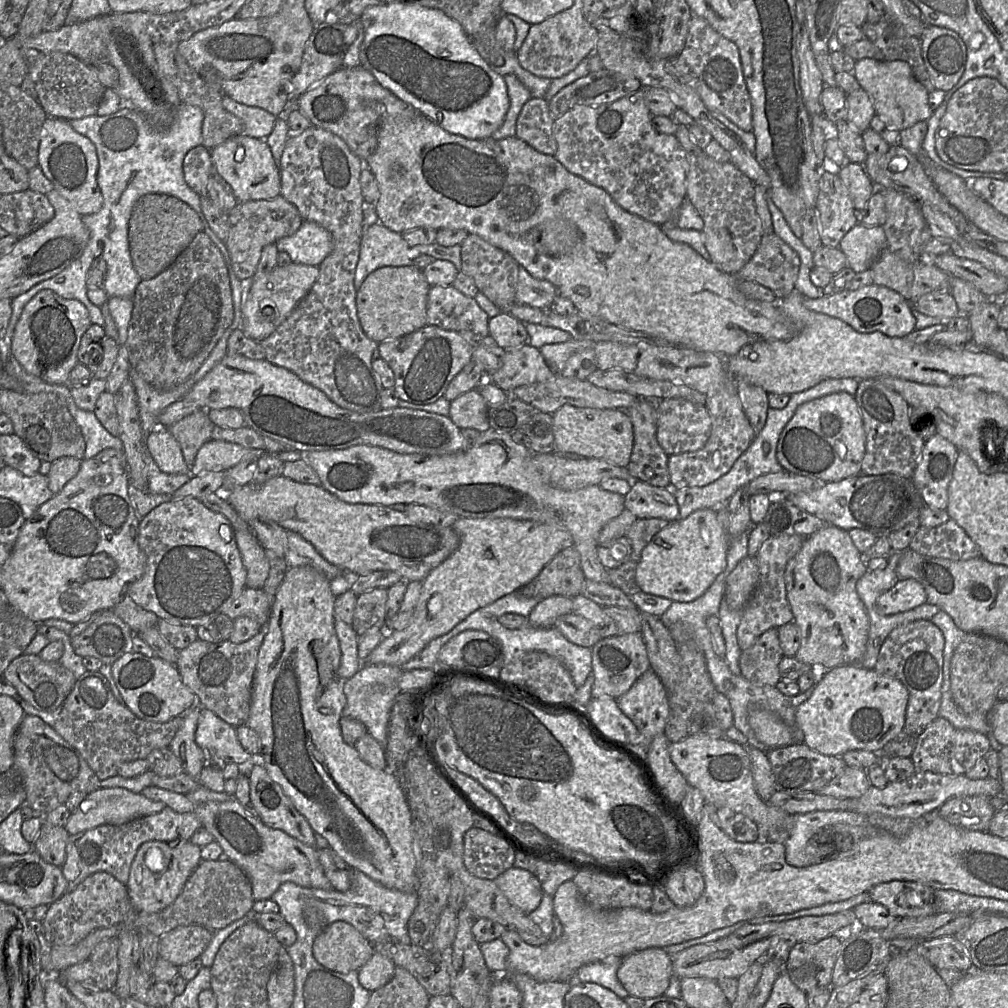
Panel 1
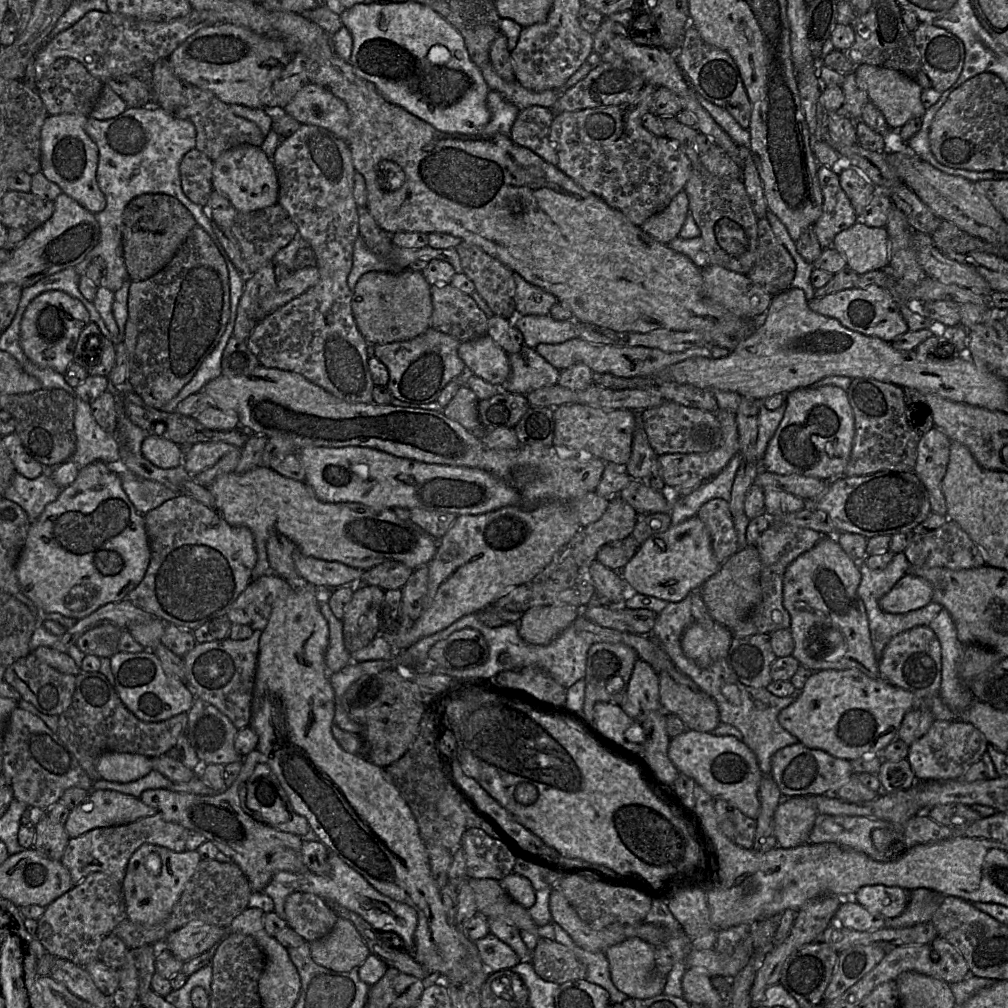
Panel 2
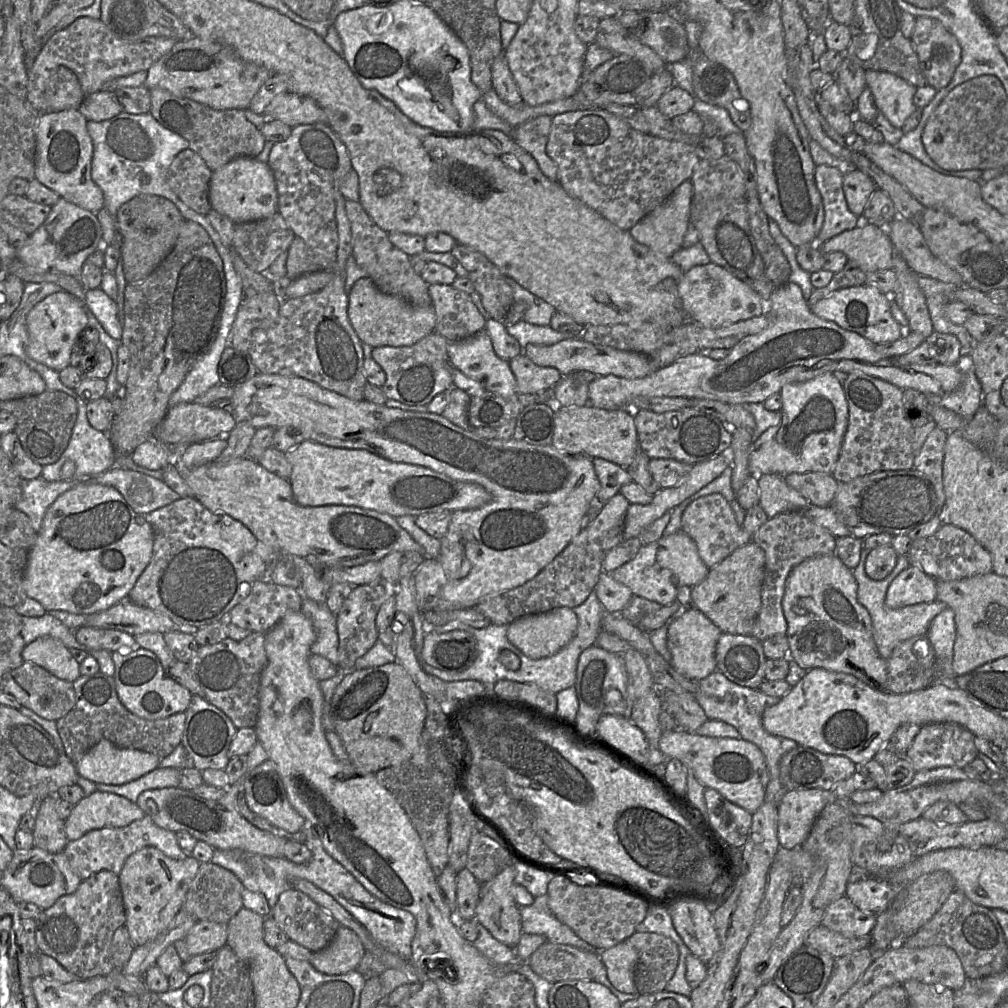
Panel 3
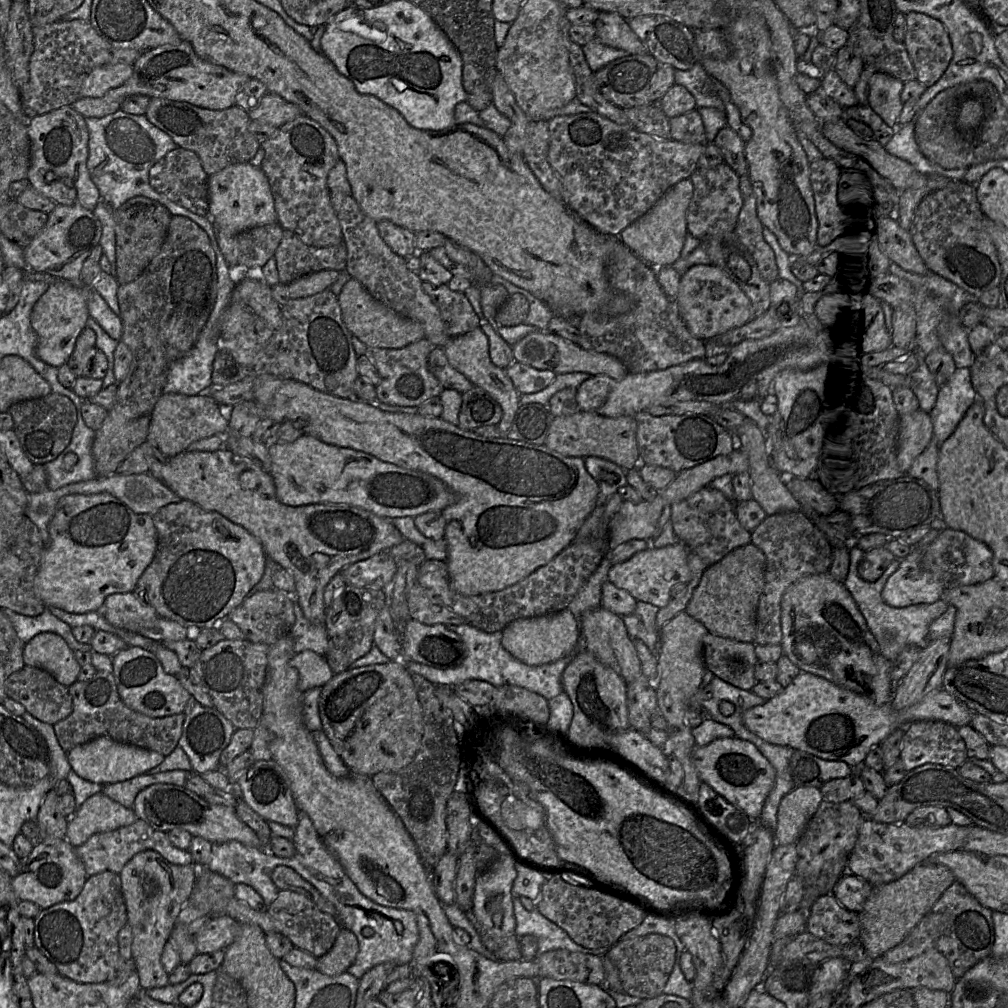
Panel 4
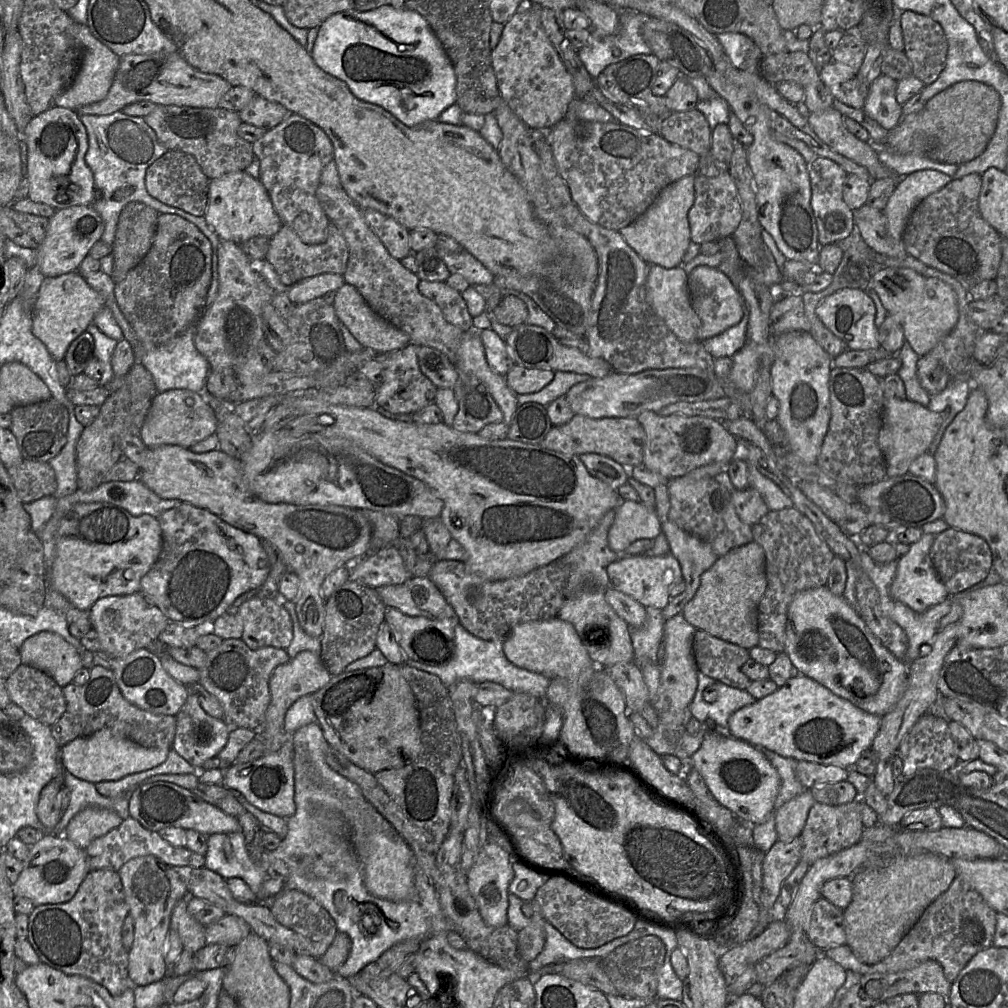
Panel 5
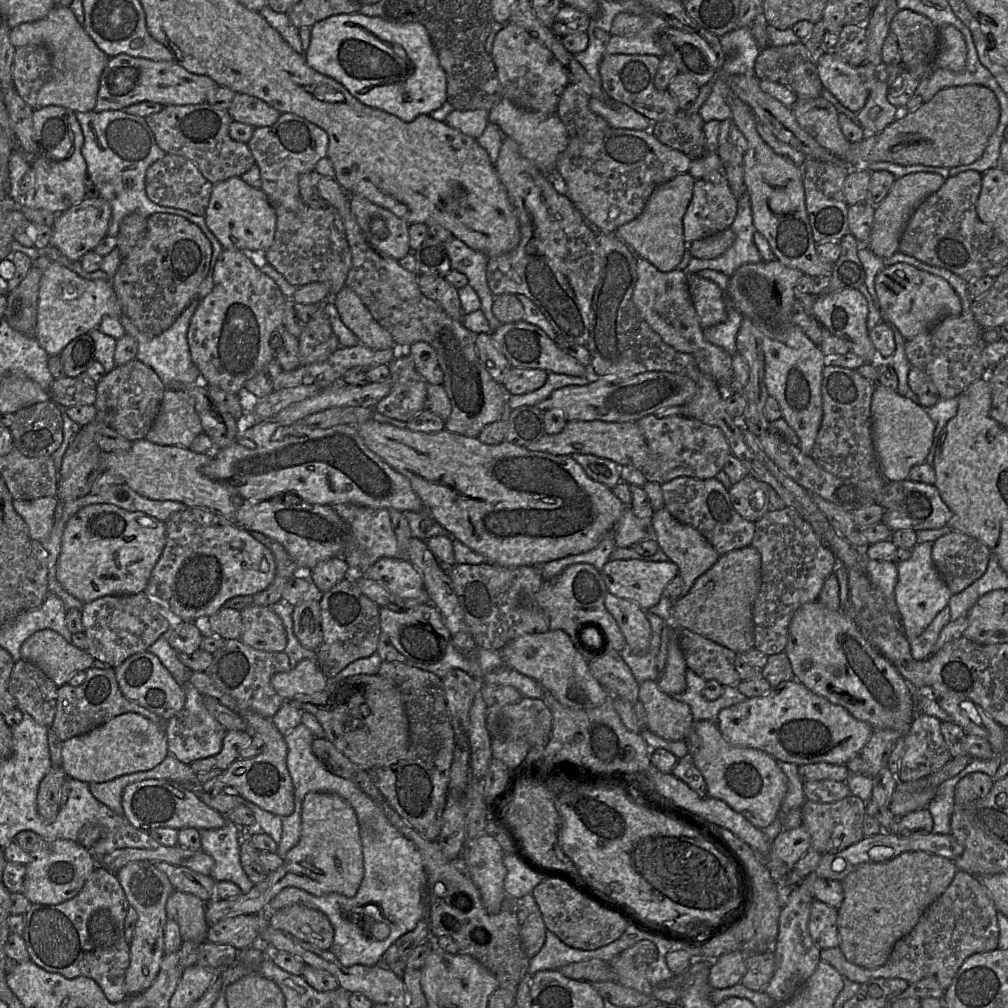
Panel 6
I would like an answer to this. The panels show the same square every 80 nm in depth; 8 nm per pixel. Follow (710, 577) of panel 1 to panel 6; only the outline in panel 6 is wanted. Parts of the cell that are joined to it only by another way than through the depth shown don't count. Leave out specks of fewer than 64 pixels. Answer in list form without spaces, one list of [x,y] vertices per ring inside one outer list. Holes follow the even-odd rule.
[[[623,559],[607,562],[600,575],[608,593],[632,601],[644,611],[648,611],[659,602],[666,586],[678,573],[677,565],[669,560],[665,562],[651,562]]]

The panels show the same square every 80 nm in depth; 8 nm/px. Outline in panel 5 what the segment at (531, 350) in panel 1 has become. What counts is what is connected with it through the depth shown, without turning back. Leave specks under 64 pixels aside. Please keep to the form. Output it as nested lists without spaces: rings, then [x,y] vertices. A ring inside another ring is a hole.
[[[514,364],[505,375],[507,385],[516,394],[529,394],[540,391],[554,378],[553,370],[526,368]]]

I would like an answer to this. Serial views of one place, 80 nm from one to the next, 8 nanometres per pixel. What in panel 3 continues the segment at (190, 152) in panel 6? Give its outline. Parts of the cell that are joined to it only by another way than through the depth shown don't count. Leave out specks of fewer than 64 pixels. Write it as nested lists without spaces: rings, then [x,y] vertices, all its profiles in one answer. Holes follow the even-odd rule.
[[[161,88],[151,89],[150,95],[150,114],[163,127],[186,139],[189,149],[199,154],[211,171],[237,157],[256,157],[263,149],[265,138],[247,120],[242,109],[215,110],[191,99],[177,97]]]

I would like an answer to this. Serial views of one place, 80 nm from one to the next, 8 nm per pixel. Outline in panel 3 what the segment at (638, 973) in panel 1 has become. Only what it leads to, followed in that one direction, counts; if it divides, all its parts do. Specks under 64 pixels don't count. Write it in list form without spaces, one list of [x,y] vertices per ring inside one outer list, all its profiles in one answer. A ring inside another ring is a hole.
[[[628,939],[600,952],[609,981],[617,990],[628,994],[638,994],[634,978],[638,958],[637,949]]]

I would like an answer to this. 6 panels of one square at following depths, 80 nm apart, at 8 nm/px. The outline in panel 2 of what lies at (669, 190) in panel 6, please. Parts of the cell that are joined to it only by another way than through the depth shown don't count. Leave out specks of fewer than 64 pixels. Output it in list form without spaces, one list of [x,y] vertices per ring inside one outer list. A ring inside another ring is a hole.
[[[682,190],[664,210],[647,219],[640,227],[658,242],[669,244],[679,236],[688,211],[688,197]]]

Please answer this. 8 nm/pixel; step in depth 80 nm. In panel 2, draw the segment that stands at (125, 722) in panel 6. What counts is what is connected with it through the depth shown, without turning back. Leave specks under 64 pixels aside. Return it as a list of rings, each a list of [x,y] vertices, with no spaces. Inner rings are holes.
[[[106,752],[96,761],[96,770],[102,780],[129,783],[153,770],[150,757],[118,752]]]

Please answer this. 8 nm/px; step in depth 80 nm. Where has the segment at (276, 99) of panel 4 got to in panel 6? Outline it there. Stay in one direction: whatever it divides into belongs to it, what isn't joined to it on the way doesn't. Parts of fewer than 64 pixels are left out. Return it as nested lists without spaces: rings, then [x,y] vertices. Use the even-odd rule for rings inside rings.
[[[236,94],[227,111],[233,121],[254,128],[272,126],[281,115],[264,101],[246,94]]]

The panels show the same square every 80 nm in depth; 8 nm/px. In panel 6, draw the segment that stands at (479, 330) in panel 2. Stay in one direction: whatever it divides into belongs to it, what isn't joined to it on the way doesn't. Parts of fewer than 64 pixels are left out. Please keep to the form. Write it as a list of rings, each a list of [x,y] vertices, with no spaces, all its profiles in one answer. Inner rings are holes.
[[[419,274],[418,286],[427,298],[440,304],[452,319],[461,322],[464,313],[461,308],[458,289],[445,278],[430,274]]]

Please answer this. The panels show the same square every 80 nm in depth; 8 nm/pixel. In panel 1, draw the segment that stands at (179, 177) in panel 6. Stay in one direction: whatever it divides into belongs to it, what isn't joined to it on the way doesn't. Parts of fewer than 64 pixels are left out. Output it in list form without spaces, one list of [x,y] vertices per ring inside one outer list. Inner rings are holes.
[[[202,145],[190,149],[184,157],[184,180],[200,197],[208,195],[207,185],[211,169],[211,154]]]

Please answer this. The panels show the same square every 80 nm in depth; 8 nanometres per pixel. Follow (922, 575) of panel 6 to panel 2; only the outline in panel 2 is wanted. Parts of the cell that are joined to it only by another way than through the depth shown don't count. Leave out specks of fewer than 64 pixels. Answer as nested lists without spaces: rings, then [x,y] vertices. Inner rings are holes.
[[[912,573],[902,576],[893,588],[880,599],[880,607],[888,613],[906,613],[932,602],[932,586]]]

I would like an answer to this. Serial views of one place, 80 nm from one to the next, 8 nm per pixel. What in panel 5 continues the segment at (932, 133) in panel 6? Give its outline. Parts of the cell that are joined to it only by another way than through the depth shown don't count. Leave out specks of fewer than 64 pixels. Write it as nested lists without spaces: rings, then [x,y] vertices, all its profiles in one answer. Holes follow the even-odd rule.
[[[978,81],[958,82],[946,88],[945,90],[939,92],[935,96],[933,96],[930,100],[928,100],[925,103],[924,107],[920,111],[904,116],[901,119],[901,121],[898,123],[898,125],[888,132],[888,135],[886,138],[886,148],[892,152],[899,153],[899,154],[912,153],[912,154],[925,155],[929,157],[930,159],[939,161],[941,163],[960,165],[960,164],[969,162],[975,159],[976,157],[980,156],[986,149],[990,139],[992,138],[996,130],[996,127],[999,121],[1000,108],[1001,108],[1001,98],[999,94],[997,93],[997,91],[993,89],[991,86],[988,86]]]

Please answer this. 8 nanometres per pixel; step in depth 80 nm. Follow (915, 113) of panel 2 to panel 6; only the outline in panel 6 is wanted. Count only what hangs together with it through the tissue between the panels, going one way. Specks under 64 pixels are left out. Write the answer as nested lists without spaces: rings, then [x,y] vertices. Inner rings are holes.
[[[882,76],[873,86],[864,107],[857,113],[858,124],[866,135],[874,135],[884,130],[893,121],[900,118],[905,108],[897,108],[887,99],[888,85]]]

